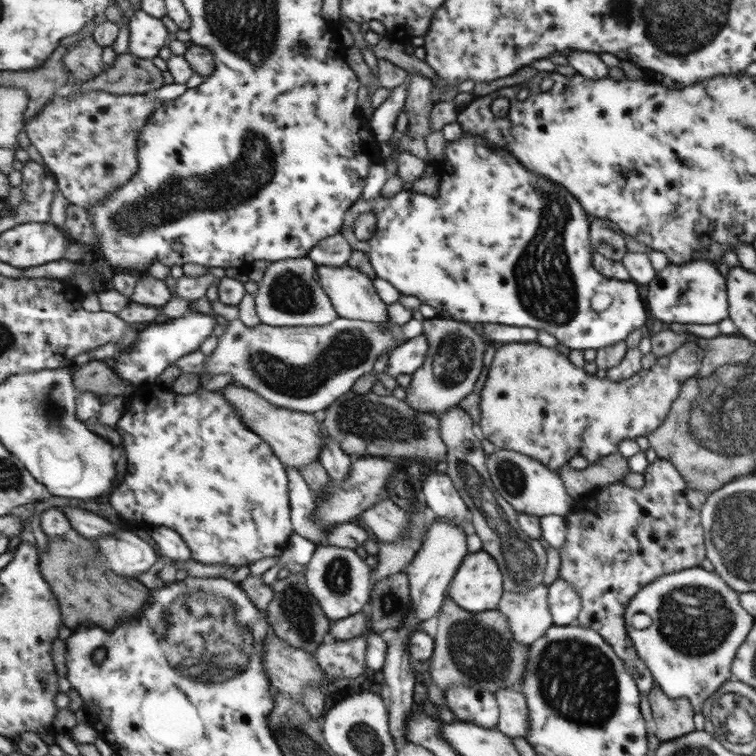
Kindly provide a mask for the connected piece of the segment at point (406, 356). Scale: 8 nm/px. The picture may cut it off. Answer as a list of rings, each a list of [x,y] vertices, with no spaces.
[[[421,334],[408,339],[404,344],[395,348],[390,354],[388,370],[386,372],[392,378],[398,375],[417,373],[425,364],[429,354],[429,339],[426,334]]]

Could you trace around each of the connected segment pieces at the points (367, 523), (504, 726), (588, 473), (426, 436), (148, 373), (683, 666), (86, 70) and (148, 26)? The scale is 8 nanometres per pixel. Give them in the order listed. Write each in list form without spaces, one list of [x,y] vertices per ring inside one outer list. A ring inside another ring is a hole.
[[[382,499],[378,505],[371,506],[360,514],[358,522],[371,530],[379,542],[394,542],[411,529],[406,513],[402,512],[394,502]]]
[[[501,688],[494,694],[500,704],[500,724],[496,726],[497,729],[511,739],[524,739],[531,727],[524,693],[514,688]]]
[[[616,451],[599,458],[584,470],[574,470],[566,463],[559,468],[559,475],[564,481],[564,486],[568,488],[569,496],[578,498],[584,496],[587,491],[621,481],[628,471],[628,458]]]
[[[349,391],[340,396],[325,410],[326,418],[321,422],[327,436],[334,439],[346,454],[360,454],[362,457],[385,457],[392,459],[397,456],[418,457],[434,465],[447,458],[445,440],[440,437],[440,420],[435,414],[413,409],[405,400],[394,396],[377,396],[370,393],[358,394]]]
[[[193,312],[165,323],[144,325],[135,347],[129,348],[115,359],[115,372],[136,386],[153,384],[154,379],[162,376],[166,368],[170,368],[184,355],[199,350],[200,345],[212,335],[212,329],[216,324],[217,320],[212,315]]]
[[[700,566],[668,573],[649,582],[630,600],[622,616],[625,618],[628,637],[632,640],[637,654],[653,673],[656,684],[670,698],[689,699],[694,705],[694,710],[698,712],[701,712],[706,699],[730,680],[732,661],[738,647],[744,643],[750,628],[755,624],[754,618],[742,608],[740,593],[727,584],[721,575]],[[636,614],[646,614],[652,620],[652,624],[642,629],[636,628],[634,626]]]
[[[95,35],[84,38],[65,56],[65,66],[79,82],[95,79],[108,70],[104,63],[104,47]]]
[[[143,9],[131,16],[129,25],[131,31],[128,52],[140,58],[153,59],[160,56],[162,48],[171,40],[169,27],[163,20]]]

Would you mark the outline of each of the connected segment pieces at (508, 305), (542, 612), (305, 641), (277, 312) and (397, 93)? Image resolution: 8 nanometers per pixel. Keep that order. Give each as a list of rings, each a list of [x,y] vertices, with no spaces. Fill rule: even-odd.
[[[464,131],[460,138],[446,143],[443,161],[444,170],[438,172],[441,182],[438,196],[422,196],[414,190],[402,189],[392,197],[381,195],[370,200],[359,198],[349,208],[349,212],[345,214],[342,234],[351,244],[353,250],[361,250],[368,254],[378,278],[388,280],[400,293],[416,296],[424,304],[432,306],[436,312],[439,310],[441,315],[448,316],[450,319],[471,323],[475,327],[482,322],[488,322],[490,324],[508,324],[508,326],[528,326],[528,328],[536,328],[539,332],[545,330],[557,338],[558,342],[562,344],[560,348],[566,351],[614,346],[618,342],[626,340],[630,336],[630,332],[644,326],[648,314],[646,314],[644,302],[640,298],[638,286],[634,284],[634,281],[616,281],[613,278],[606,278],[596,269],[593,262],[593,253],[596,250],[593,247],[591,236],[588,236],[588,232],[591,232],[590,218],[588,218],[585,207],[573,194],[570,194],[569,190],[538,173],[528,170],[510,152],[506,152],[506,149],[496,148],[485,138],[471,132]],[[363,212],[373,212],[377,220],[374,234],[368,240],[360,240],[354,232],[355,220],[358,220]]]
[[[544,584],[528,592],[506,591],[497,606],[508,619],[512,640],[518,646],[530,646],[553,625],[547,601],[548,591]]]
[[[303,571],[291,572],[286,578],[276,579],[273,584],[273,600],[268,606],[267,621],[273,627],[273,634],[288,644],[301,648],[310,654],[322,645],[324,634],[330,630],[330,620],[324,616],[321,605],[314,598]]]
[[[310,258],[276,261],[267,266],[255,295],[259,319],[270,326],[320,326],[330,324],[337,312],[316,277],[317,265]]]
[[[407,81],[404,85],[401,84],[391,89],[390,96],[375,108],[369,127],[380,143],[388,141],[390,136],[394,134],[398,114],[405,108],[406,95]]]

